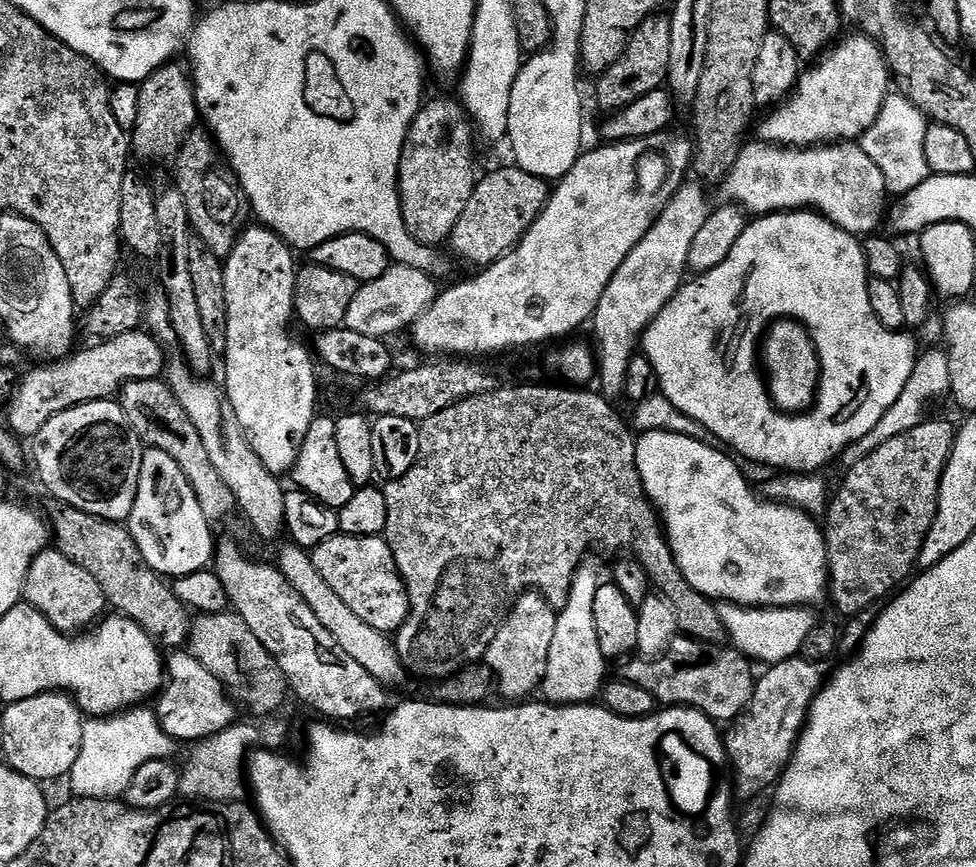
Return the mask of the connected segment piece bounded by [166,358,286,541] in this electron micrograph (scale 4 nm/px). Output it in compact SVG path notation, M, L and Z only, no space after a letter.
M180 358L167 361L166 383L174 398L178 398L182 410L190 414L190 422L194 422L202 438L202 446L206 446L210 453L210 462L214 462L222 482L230 486L230 494L234 494L239 515L244 515L252 523L253 530L262 539L279 541L280 532L282 536L285 531L285 485L280 485L281 477L266 470L262 458L254 454L248 435L238 422L238 414L234 414L234 406L228 401L228 393L217 381L215 384L212 378L197 376L192 367Z

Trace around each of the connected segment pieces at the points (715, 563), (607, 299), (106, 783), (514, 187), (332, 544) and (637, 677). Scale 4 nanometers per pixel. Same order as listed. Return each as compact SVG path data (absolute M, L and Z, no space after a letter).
M673 432L639 433L636 441L638 474L645 494L658 510L668 545L672 548L672 558L678 562L682 578L686 578L698 594L713 602L743 604L745 608L816 606L830 592L828 547L823 527L817 517L802 509L765 498L744 477L743 467L735 462L716 444L698 442Z
M685 182L676 191L646 238L642 238L642 242L630 250L626 262L618 266L614 278L610 278L610 286L606 286L606 294L602 294L598 302L590 329L596 335L594 351L598 357L598 381L605 397L616 398L623 393L626 366L630 366L632 357L637 355L644 332L664 309L666 302L674 298L685 279L690 245L713 210L704 192L707 192L705 185L699 182Z
M148 706L129 708L103 718L85 719L82 750L70 773L72 788L76 791L73 793L86 799L114 800L123 797L130 786L130 778L134 778L146 762L167 760L175 748L178 748L177 741L164 733L160 719Z
M515 166L496 168L489 176L481 175L474 194L470 194L470 202L466 202L466 210L462 210L462 218L458 218L458 226L454 226L450 245L470 263L480 264L476 266L487 266L501 260L515 248L530 226L534 226L549 195L549 181Z
M337 534L310 552L318 574L326 578L334 594L374 630L395 634L408 617L408 588L394 562L394 554L383 536L346 536Z
M681 634L663 656L625 659L619 665L618 676L621 680L634 682L634 686L642 686L642 690L650 690L657 705L696 708L717 722L732 722L743 717L752 701L756 680L748 657L735 646L724 647L705 644L702 640Z

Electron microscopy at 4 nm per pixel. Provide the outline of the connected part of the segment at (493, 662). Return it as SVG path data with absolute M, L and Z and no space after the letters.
M529 590L523 596L516 599L516 604L511 612L504 617L504 625L498 630L498 634L494 638L494 642L490 646L486 657L486 667L494 677L495 687L498 692L505 696L505 701L520 702L528 696L532 691L541 687L546 672L546 662L550 658L550 642L554 642L554 630L556 629L557 609L552 608L548 604L545 596L541 596L535 590Z

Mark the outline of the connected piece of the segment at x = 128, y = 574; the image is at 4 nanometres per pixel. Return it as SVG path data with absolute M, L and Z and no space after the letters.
M56 502L53 505L53 508L46 512L46 516L50 521L50 536L54 541L55 551L70 558L70 562L82 566L82 570L86 570L86 574L94 577L102 587L105 603L119 615L128 616L131 620L138 622L161 647L168 646L167 649L170 650L183 647L191 632L191 613L174 594L171 585L142 557L142 552L138 549L127 527L117 521L104 520L94 514L86 514L69 504Z

